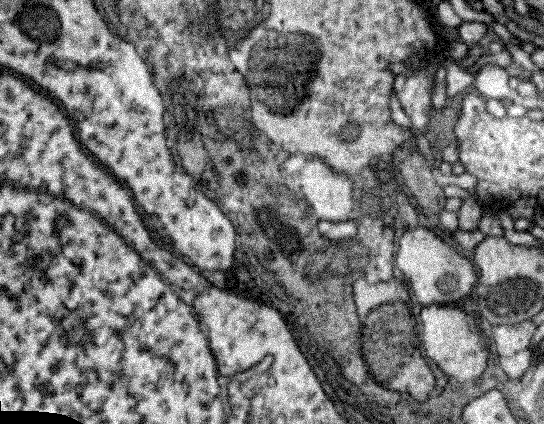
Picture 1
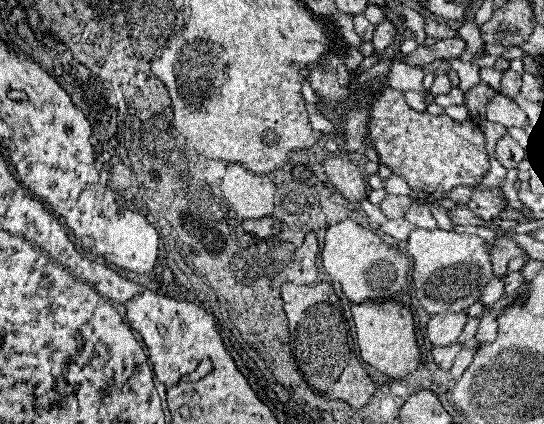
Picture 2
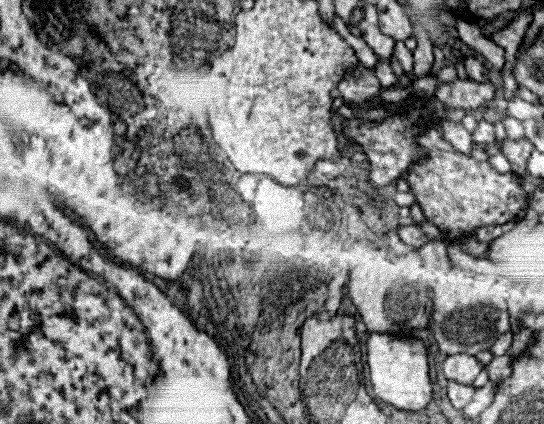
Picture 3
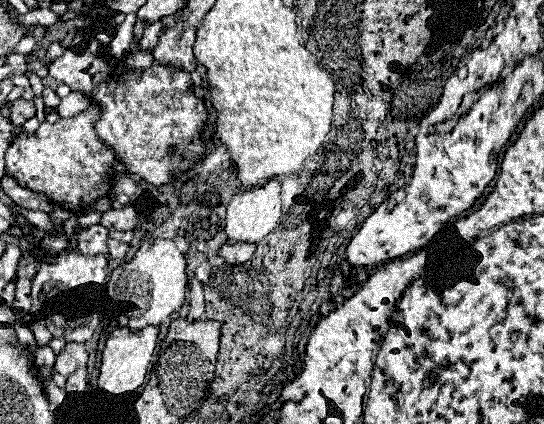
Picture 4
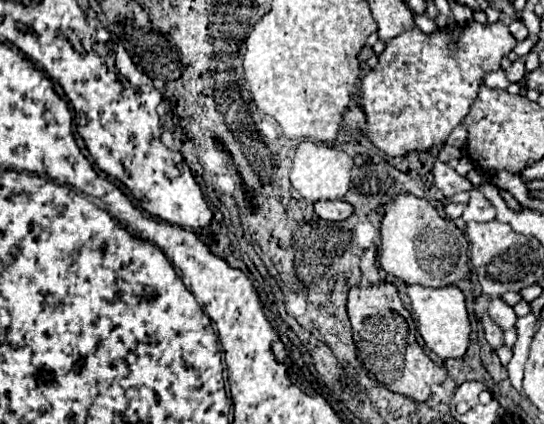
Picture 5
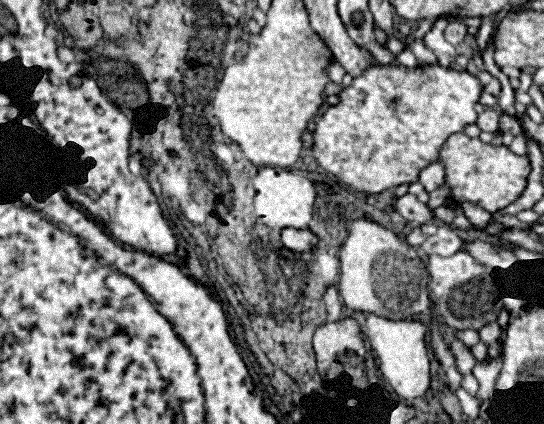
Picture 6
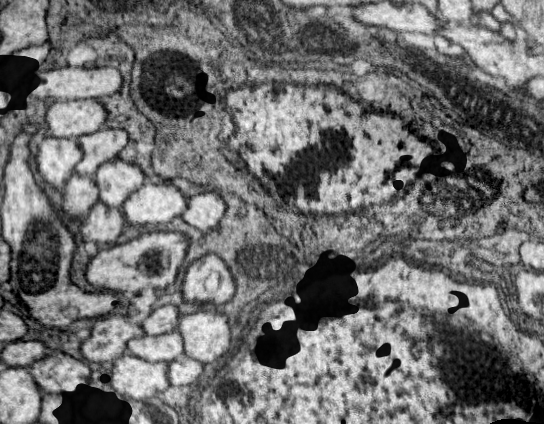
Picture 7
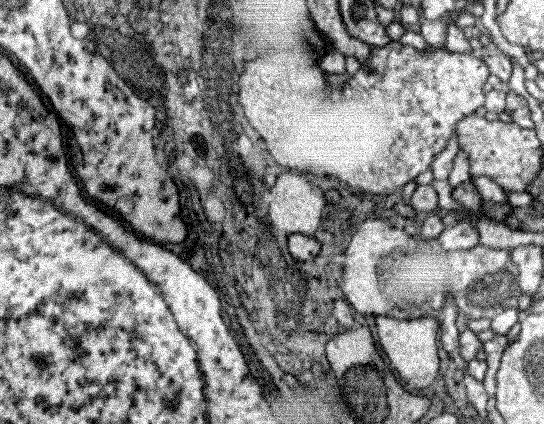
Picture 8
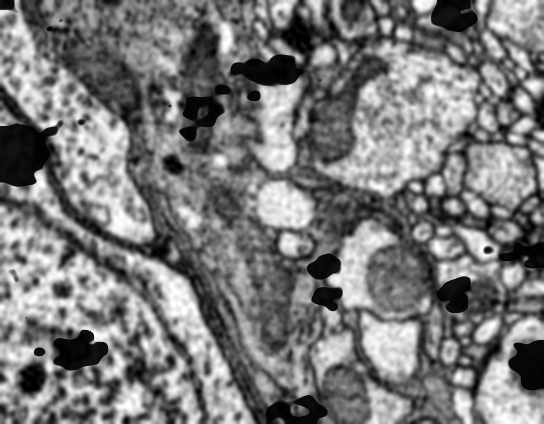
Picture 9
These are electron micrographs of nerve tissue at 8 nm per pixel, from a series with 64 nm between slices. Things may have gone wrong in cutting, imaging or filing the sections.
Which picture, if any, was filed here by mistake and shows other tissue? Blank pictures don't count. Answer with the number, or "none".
7

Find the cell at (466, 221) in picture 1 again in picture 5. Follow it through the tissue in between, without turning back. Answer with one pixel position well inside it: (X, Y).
(446, 179)

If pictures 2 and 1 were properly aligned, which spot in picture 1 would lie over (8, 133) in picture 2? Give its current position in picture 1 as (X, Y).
(79, 103)

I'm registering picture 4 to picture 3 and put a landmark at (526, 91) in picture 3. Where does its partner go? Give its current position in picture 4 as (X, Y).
(1, 61)

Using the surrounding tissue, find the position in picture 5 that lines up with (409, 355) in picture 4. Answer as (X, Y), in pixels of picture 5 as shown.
(172, 318)

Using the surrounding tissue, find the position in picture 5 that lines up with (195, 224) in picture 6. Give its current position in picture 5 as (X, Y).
(224, 195)

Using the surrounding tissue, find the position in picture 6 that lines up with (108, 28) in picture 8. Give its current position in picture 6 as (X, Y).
(92, 50)

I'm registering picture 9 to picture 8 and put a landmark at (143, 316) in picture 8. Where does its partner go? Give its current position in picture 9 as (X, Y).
(135, 327)

